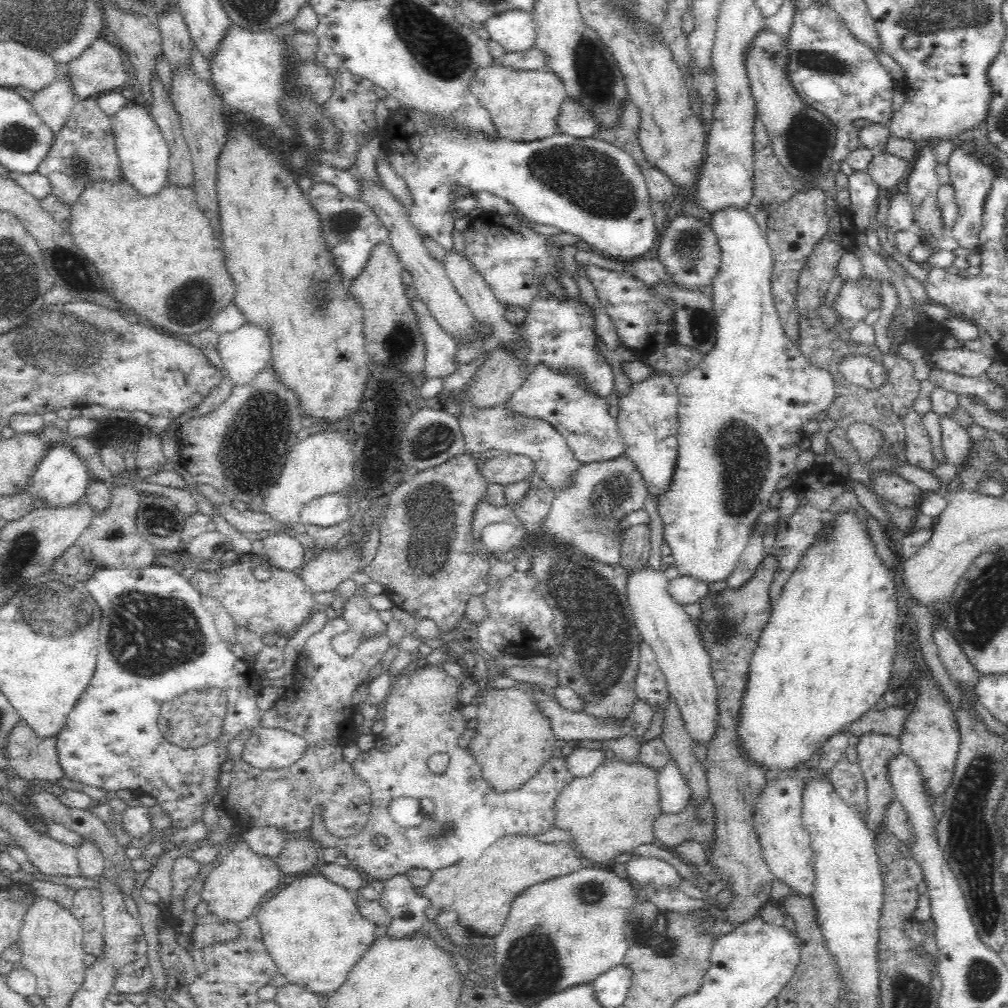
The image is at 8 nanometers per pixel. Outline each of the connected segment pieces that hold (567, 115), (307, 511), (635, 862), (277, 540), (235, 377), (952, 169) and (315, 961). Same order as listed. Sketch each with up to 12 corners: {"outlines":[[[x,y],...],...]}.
{"outlines":[[[566,98],[557,130],[572,138],[592,137],[594,119],[577,102]],[[345,496],[310,500],[301,524],[328,528],[349,519]],[[632,858],[627,879],[645,883],[680,886],[677,870],[663,860]],[[289,532],[266,536],[268,564],[297,572],[310,556]],[[244,324],[219,335],[231,388],[246,386],[271,363],[270,339]],[[962,144],[950,156],[959,210],[949,235],[980,243],[985,201],[996,176]],[[311,871],[259,905],[277,974],[336,992],[377,939]]]}

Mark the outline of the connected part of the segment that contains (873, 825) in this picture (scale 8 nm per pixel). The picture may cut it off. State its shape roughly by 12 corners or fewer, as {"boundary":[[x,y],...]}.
{"boundary":[[859,736],[858,764],[866,781],[861,819],[875,837],[887,830],[896,798],[890,762],[899,737]]}

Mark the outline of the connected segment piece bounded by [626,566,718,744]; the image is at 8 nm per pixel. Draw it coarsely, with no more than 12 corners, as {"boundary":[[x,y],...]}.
{"boundary":[[663,572],[627,578],[638,633],[655,653],[692,740],[718,720],[712,657]]}

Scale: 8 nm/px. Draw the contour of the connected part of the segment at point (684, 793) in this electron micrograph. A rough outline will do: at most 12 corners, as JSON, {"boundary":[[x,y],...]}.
{"boundary":[[672,755],[657,770],[662,813],[689,804],[690,788]]}

